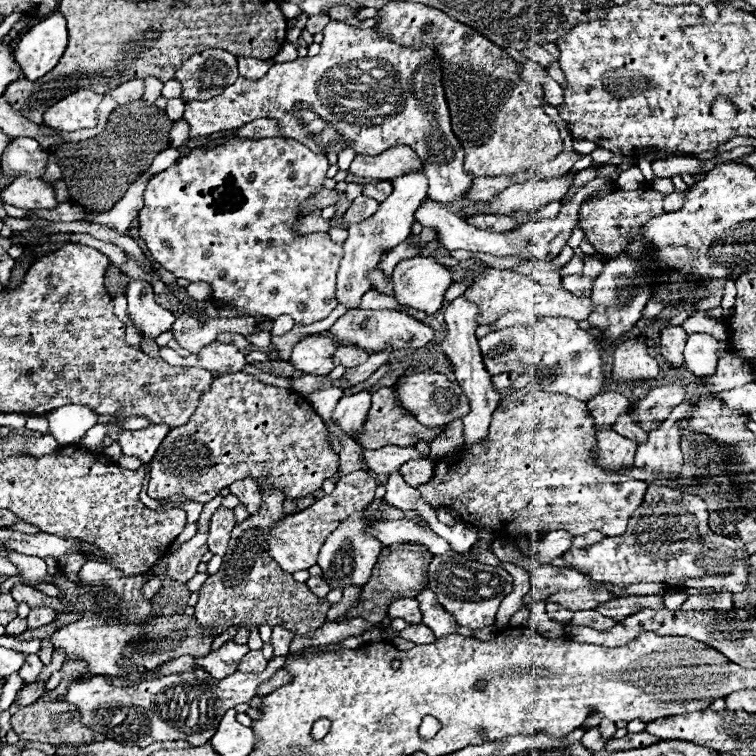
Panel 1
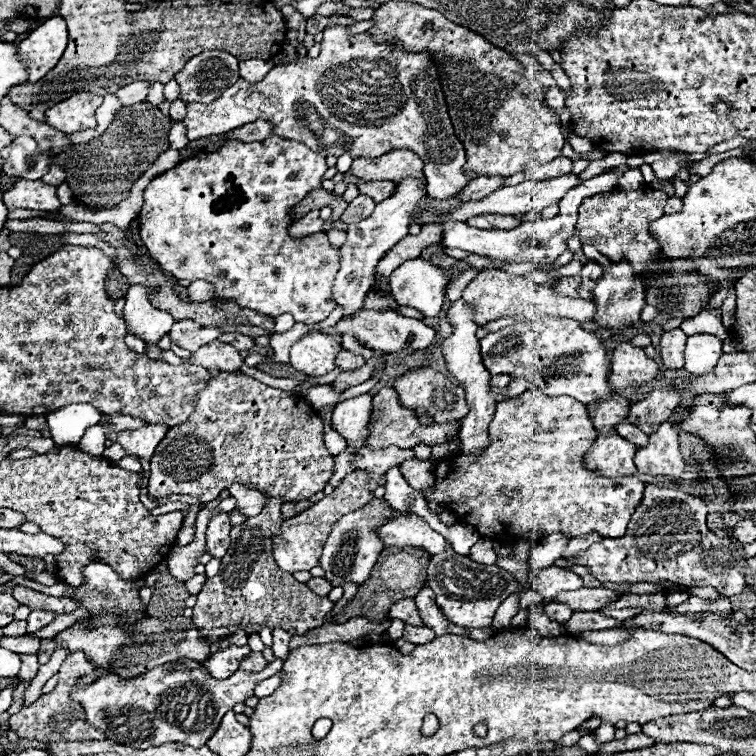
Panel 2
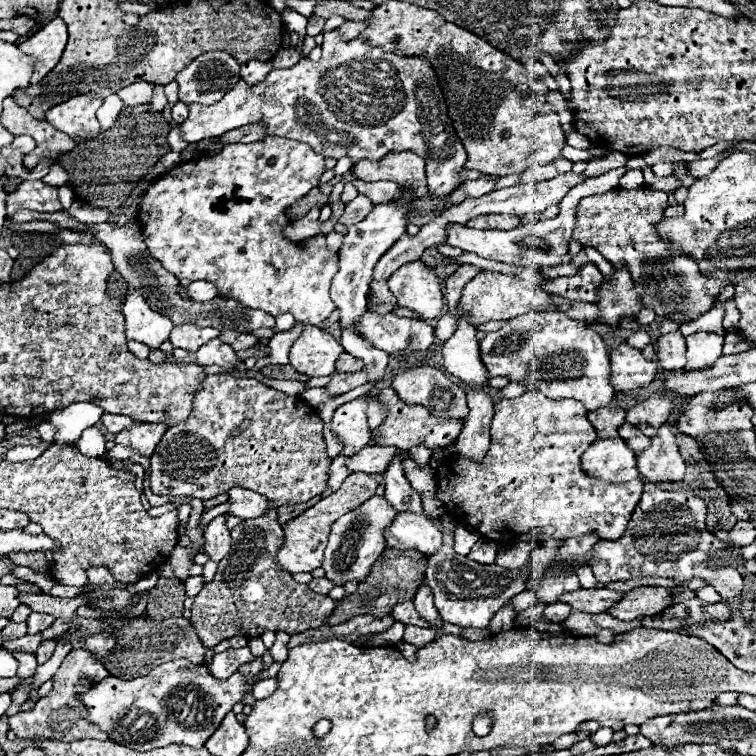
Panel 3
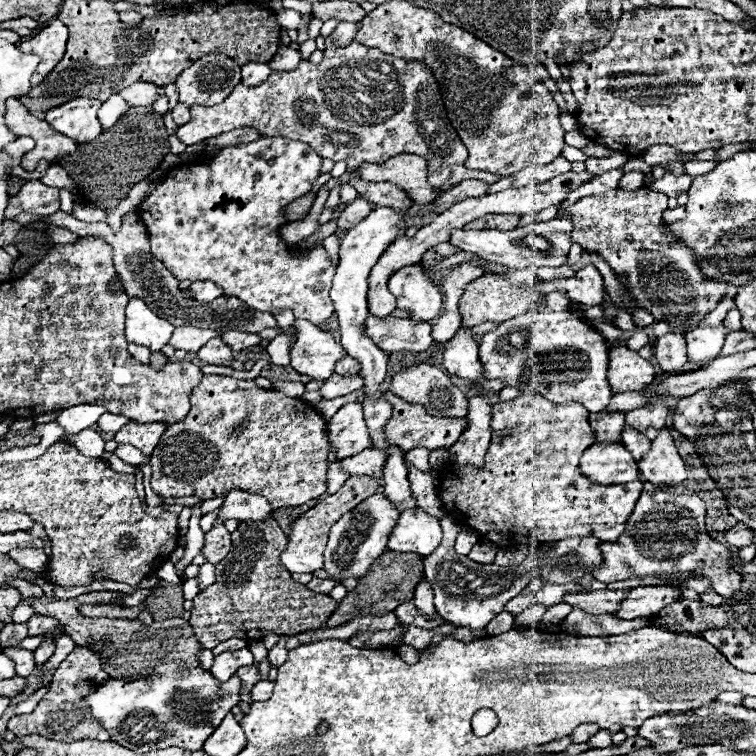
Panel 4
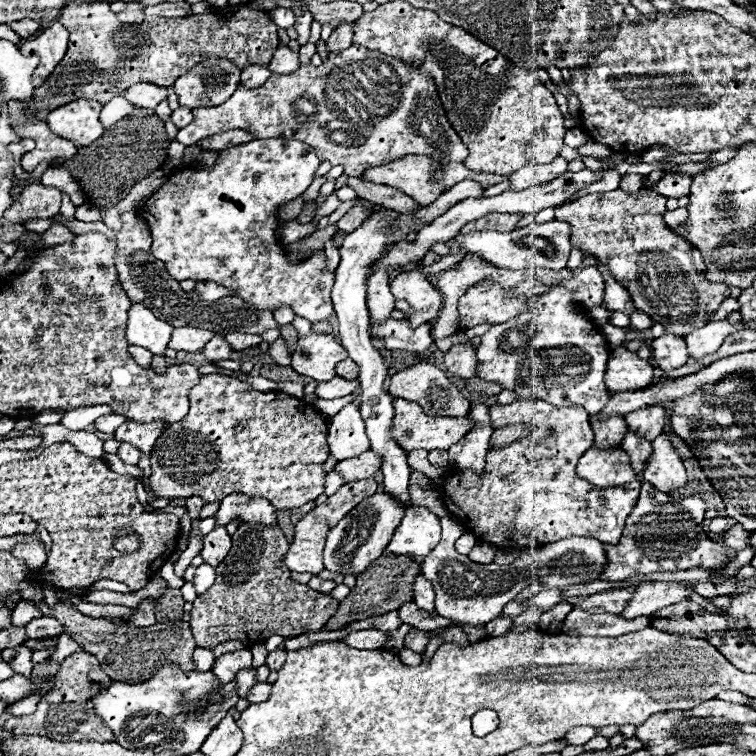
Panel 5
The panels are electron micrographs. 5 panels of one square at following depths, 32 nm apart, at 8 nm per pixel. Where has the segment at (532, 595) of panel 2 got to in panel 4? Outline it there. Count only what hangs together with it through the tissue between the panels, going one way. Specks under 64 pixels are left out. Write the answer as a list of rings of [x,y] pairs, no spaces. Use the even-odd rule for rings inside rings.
[[[530,594],[530,596],[516,596],[516,598],[512,598],[506,606],[504,606],[504,610],[506,612],[510,612],[510,614],[520,614],[520,612],[524,612],[528,606],[532,606],[534,604],[534,594]]]

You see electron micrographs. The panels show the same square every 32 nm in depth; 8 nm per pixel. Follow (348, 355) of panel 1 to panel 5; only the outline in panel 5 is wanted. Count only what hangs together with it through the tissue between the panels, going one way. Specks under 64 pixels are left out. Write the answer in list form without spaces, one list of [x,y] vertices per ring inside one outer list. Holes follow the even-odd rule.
[[[346,358],[344,362],[340,362],[336,366],[336,374],[342,378],[348,378],[348,380],[354,380],[354,378],[358,378],[358,366],[350,358]]]

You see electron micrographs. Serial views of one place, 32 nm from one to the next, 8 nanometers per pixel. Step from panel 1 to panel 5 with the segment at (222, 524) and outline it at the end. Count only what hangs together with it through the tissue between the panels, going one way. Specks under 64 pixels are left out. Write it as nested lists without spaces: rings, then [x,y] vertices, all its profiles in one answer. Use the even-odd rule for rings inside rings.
[[[216,526],[216,528],[204,538],[204,548],[202,548],[200,556],[204,558],[206,564],[210,564],[210,566],[216,568],[216,566],[226,558],[226,554],[230,552],[230,548],[232,548],[232,538],[228,536],[226,528]]]

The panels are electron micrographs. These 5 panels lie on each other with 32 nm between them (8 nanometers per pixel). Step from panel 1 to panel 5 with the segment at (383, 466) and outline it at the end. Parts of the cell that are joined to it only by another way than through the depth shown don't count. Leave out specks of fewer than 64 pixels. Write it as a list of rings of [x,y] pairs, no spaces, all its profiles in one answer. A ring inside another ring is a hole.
[[[372,450],[364,452],[362,456],[342,460],[336,464],[336,472],[342,476],[344,484],[362,480],[362,478],[372,478],[374,472],[378,472],[378,470],[380,470],[380,456],[374,454]]]

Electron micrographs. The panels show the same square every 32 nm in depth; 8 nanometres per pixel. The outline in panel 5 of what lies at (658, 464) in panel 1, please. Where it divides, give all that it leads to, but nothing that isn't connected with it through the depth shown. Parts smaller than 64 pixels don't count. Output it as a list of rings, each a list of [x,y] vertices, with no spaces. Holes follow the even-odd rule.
[[[660,434],[654,442],[654,452],[644,468],[644,480],[648,480],[656,490],[672,494],[674,490],[680,490],[686,486],[688,476],[686,468],[680,460],[680,456],[670,446],[668,438]]]

